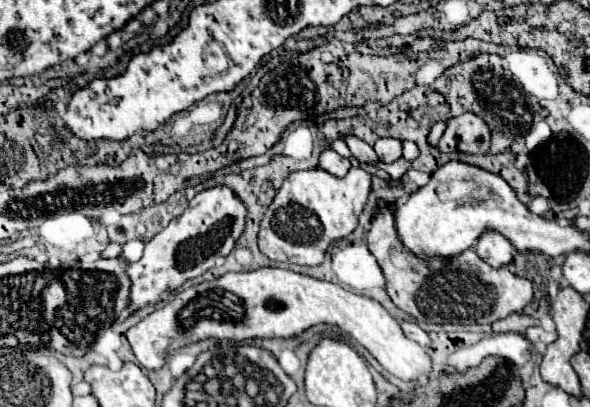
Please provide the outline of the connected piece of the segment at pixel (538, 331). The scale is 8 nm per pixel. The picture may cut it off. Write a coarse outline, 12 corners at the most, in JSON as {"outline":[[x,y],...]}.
{"outline":[[540,326],[528,328],[526,338],[530,342],[552,344],[556,332],[548,334]]}

